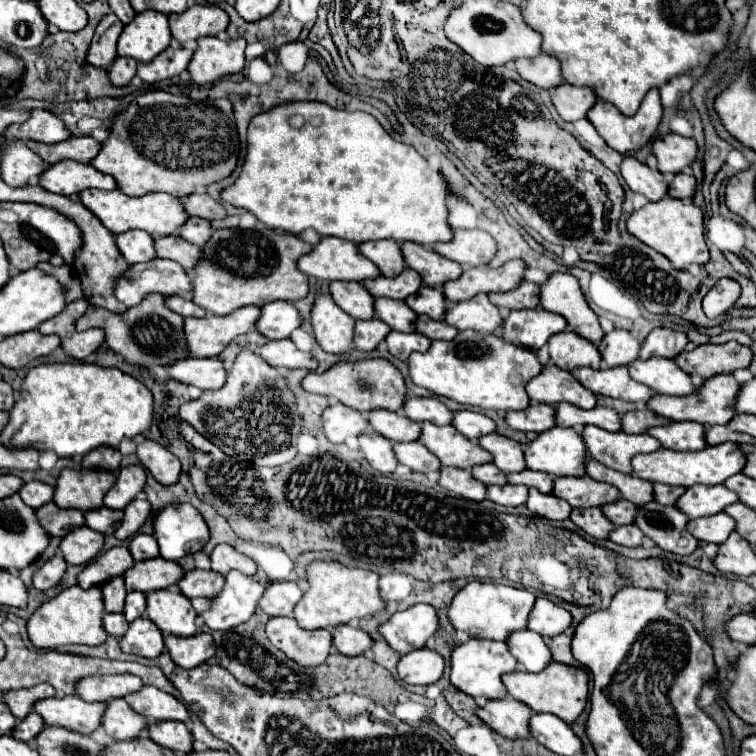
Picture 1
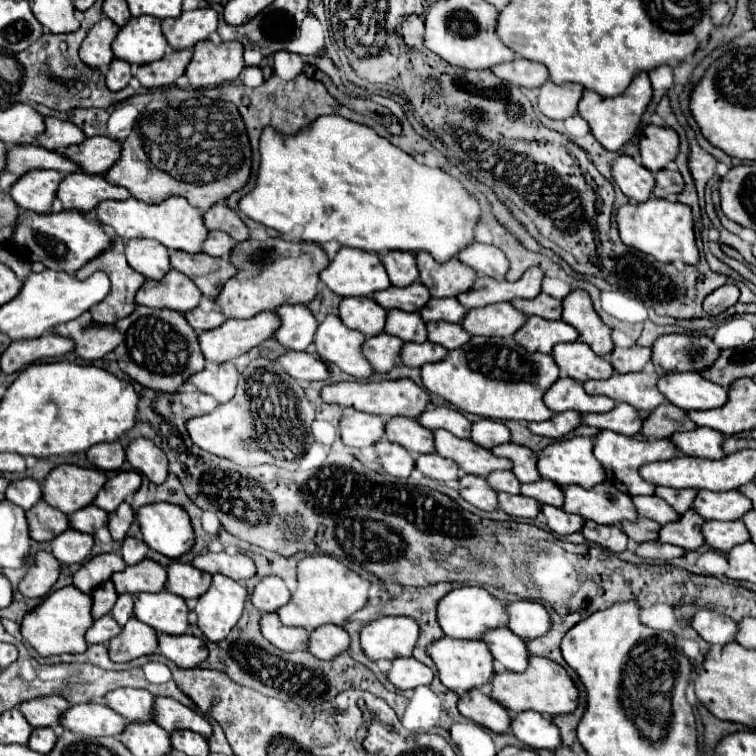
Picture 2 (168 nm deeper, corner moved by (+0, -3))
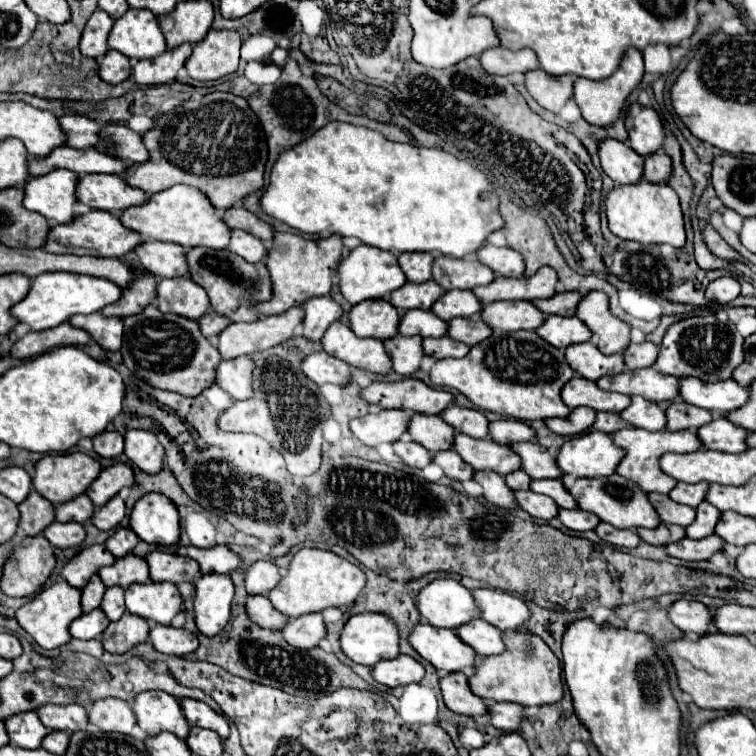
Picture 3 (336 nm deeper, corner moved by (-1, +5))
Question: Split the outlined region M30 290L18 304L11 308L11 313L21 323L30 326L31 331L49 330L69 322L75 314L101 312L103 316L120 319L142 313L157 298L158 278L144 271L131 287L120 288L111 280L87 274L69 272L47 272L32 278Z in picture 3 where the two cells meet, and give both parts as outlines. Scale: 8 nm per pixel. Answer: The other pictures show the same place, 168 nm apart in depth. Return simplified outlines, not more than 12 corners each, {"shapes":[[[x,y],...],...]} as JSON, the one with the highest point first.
{"shapes":[[[144,271],[101,313],[120,319],[142,313],[157,298],[158,278]],[[47,272],[11,313],[31,331],[101,312],[123,289],[87,274]]]}

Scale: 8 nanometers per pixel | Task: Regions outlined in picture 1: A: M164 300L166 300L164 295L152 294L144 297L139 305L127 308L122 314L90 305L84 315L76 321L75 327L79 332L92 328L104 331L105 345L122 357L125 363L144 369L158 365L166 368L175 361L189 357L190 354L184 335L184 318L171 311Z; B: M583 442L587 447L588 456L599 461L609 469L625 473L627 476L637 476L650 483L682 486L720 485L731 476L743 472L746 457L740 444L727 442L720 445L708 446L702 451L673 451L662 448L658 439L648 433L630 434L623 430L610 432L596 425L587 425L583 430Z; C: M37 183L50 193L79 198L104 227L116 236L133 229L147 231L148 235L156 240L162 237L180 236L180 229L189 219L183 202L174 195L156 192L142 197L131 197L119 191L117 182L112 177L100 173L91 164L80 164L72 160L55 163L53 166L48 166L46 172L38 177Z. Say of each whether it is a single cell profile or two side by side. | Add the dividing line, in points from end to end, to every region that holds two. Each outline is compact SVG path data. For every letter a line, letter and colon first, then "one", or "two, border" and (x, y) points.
A: one
B: two, border (661, 448), (652, 452), (637, 454), (630, 461), (634, 475)
C: two, border (117, 188), (86, 188), (79, 194), (79, 197)

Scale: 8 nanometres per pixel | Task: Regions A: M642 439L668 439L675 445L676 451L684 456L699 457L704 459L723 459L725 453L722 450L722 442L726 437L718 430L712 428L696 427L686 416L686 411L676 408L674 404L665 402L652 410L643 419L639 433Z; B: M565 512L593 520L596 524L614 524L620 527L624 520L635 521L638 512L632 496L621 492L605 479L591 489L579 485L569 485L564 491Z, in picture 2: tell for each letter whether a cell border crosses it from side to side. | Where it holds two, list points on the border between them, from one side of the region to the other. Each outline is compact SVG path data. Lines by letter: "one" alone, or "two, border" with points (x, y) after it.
A: two, border (695, 427), (687, 431), (675, 432), (668, 438)
B: one

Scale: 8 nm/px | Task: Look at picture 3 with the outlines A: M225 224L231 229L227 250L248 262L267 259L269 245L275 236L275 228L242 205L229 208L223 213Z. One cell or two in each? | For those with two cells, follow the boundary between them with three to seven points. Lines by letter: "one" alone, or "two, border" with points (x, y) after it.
A: two, border (231, 229), (244, 229), (259, 237), (268, 245)

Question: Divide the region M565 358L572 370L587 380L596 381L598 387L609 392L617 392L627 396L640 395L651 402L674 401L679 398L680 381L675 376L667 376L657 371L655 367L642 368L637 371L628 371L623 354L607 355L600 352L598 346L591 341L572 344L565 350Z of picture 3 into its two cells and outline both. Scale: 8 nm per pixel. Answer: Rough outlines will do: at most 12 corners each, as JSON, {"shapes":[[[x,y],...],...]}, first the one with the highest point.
{"shapes":[[[591,341],[564,351],[572,370],[587,380],[626,369],[623,354],[604,354]],[[655,367],[625,369],[598,387],[651,402],[679,398],[680,381]]]}

